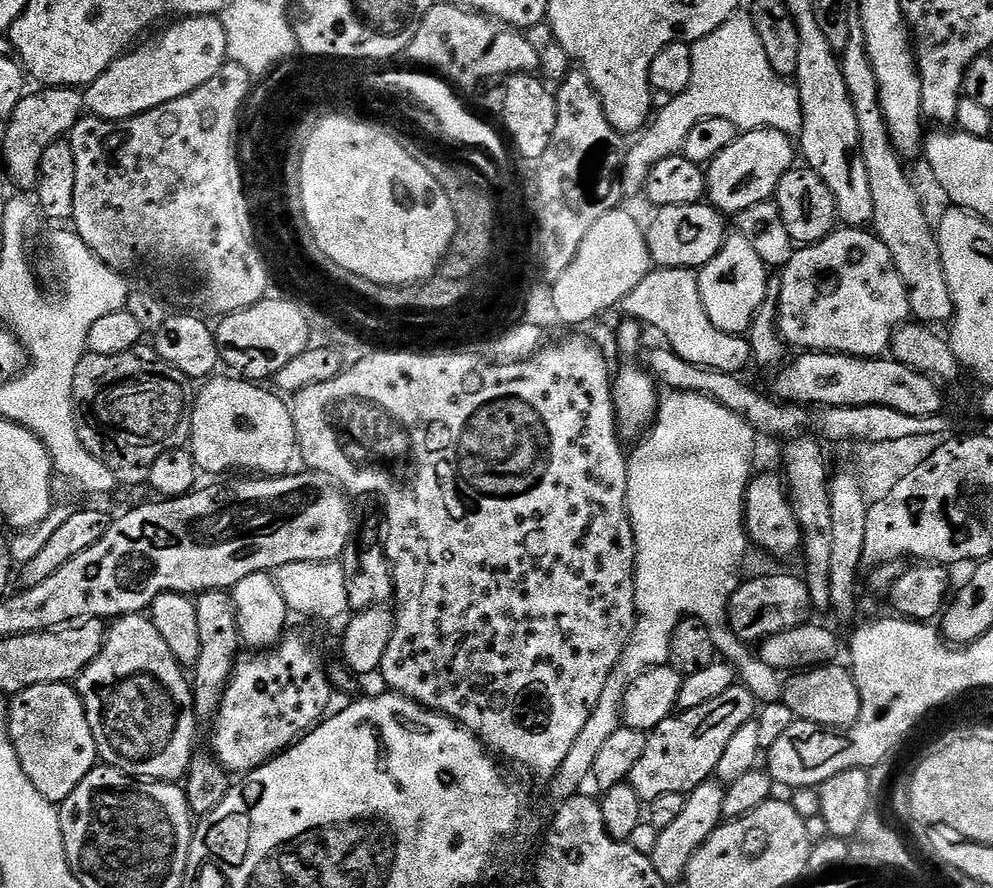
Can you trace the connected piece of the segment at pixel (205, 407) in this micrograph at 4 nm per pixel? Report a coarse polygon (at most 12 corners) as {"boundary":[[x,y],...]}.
{"boundary":[[247,378],[194,396],[204,473],[285,475],[298,456],[285,397]]}

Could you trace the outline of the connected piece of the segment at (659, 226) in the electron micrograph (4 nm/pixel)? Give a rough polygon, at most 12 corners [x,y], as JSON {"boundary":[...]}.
{"boundary":[[711,204],[656,208],[646,224],[659,268],[699,270],[725,242]]}

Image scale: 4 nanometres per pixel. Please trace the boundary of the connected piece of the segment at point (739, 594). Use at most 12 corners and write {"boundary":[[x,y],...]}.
{"boundary":[[799,575],[745,579],[728,625],[759,641],[809,623]]}

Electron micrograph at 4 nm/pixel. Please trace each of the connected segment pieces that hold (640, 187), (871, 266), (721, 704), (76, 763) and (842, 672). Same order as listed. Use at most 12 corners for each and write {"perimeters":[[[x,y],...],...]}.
{"perimeters":[[[747,15],[691,50],[690,86],[624,153],[643,193],[700,120],[799,133],[796,85]],[[840,226],[782,269],[796,350],[880,358],[909,319],[876,233]],[[728,688],[647,733],[627,784],[641,802],[713,779],[758,712]],[[80,693],[8,700],[8,737],[42,798],[63,804],[98,764]],[[840,662],[797,671],[782,701],[829,730],[860,717],[860,686]]]}

